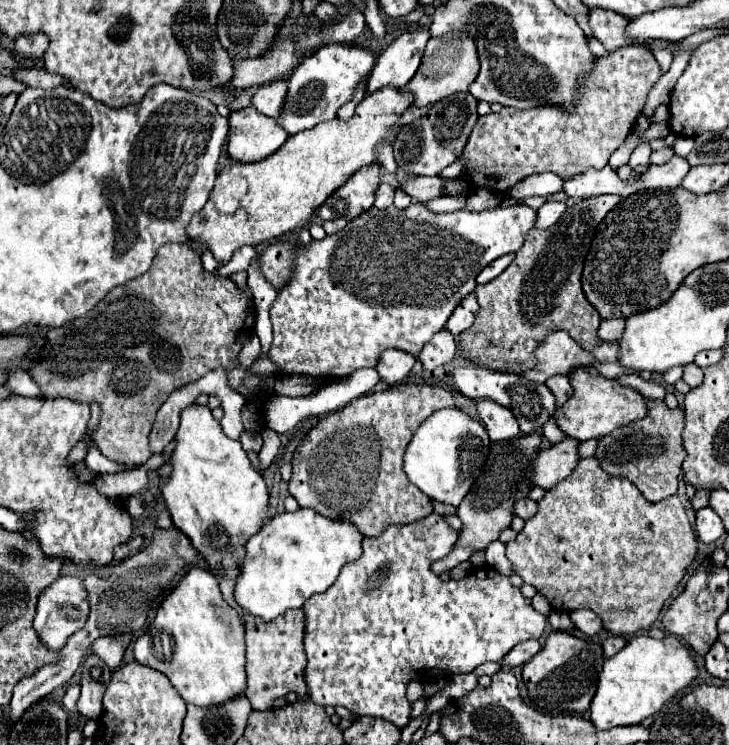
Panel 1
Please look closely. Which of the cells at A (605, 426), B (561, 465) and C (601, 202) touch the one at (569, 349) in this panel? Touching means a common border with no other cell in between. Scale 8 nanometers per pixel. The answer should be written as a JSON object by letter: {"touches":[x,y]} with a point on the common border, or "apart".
{"A":{"touches":[580,366]},"B":"apart","C":{"touches":[543,342]}}

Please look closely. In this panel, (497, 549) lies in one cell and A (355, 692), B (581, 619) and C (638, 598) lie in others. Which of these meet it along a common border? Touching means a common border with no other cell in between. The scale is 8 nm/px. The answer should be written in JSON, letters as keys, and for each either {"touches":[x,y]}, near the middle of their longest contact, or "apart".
{"A":{"touches":[499,572]},"B":"apart","C":{"touches":[509,559]}}

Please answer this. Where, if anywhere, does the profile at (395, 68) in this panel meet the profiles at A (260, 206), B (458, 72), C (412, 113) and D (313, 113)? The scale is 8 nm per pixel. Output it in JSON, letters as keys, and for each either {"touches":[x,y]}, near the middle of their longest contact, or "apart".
{"A":{"touches":[384,87]},"B":{"touches":[419,64]},"C":"apart","D":{"touches":[373,66]}}

